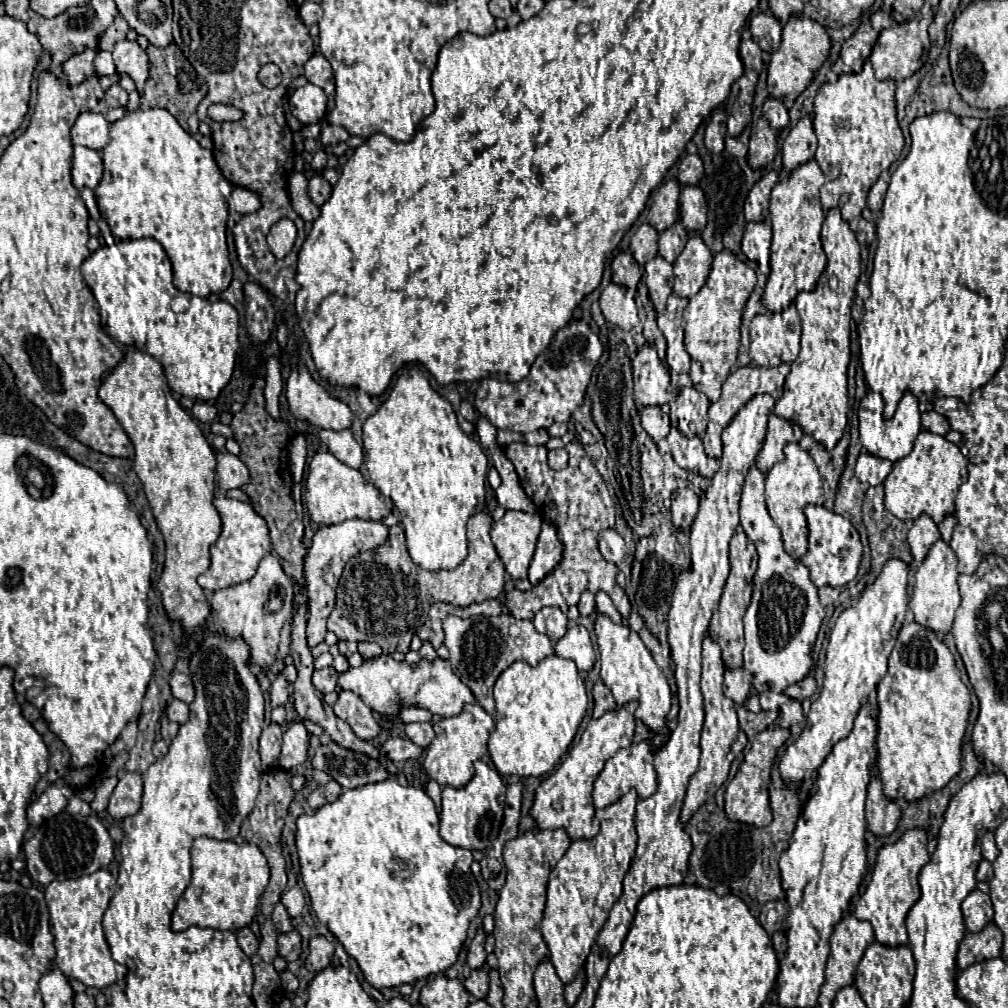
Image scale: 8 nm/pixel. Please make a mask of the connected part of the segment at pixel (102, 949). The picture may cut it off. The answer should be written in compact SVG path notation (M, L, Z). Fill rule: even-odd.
M104 867L76 880L54 880L44 890L50 910L50 932L54 934L56 946L54 962L68 978L80 980L82 984L94 988L106 988L122 980L128 972L126 966L112 960L102 932L102 916L116 892L116 881L108 867Z

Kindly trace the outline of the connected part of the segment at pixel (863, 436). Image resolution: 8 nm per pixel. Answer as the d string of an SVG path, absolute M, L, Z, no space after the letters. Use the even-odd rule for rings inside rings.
M868 392L864 396L864 400L860 402L858 408L858 420L860 420L860 442L864 452L868 452L870 456L876 458L884 458L890 462L896 462L904 456L908 456L908 452L912 450L912 444L916 440L916 436L920 434L920 412L918 412L918 400L912 394L904 394L894 418L884 420L882 418L882 410L884 410L884 400L880 394L876 392Z

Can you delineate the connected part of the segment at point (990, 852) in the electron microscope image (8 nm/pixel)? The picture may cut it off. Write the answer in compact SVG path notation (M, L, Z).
M986 832L986 834L982 836L982 856L984 856L988 862L994 862L996 856L998 856L998 848L996 848L994 834L992 834L992 832Z

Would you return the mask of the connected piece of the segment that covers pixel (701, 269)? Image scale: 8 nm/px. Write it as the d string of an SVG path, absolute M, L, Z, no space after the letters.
M690 236L674 262L674 294L692 298L706 282L712 266L712 252L700 236Z

